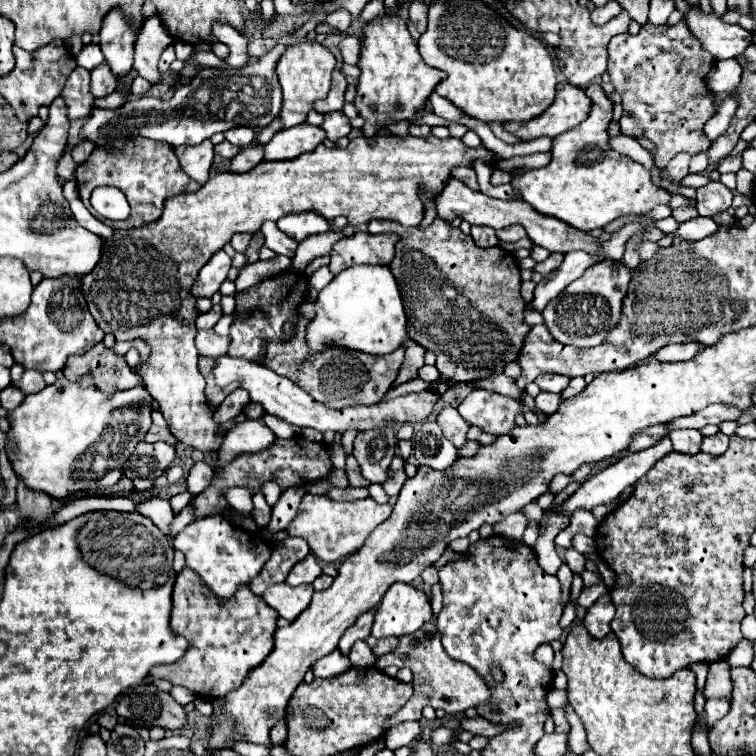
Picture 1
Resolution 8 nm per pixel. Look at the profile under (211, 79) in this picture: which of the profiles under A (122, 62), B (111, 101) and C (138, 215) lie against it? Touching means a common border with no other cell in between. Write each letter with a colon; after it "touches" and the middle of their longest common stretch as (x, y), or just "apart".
A: apart
B: touches (111, 108)
C: touches (136, 138)

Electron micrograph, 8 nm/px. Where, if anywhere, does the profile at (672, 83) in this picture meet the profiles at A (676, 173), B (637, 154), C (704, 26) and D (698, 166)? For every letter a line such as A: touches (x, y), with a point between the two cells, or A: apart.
A: touches (676, 155)
B: touches (628, 136)
C: touches (698, 40)
D: touches (698, 153)

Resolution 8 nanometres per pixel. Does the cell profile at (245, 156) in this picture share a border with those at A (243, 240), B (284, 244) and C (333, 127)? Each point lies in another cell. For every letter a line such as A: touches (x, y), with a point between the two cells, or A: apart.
A: apart
B: apart
C: apart

